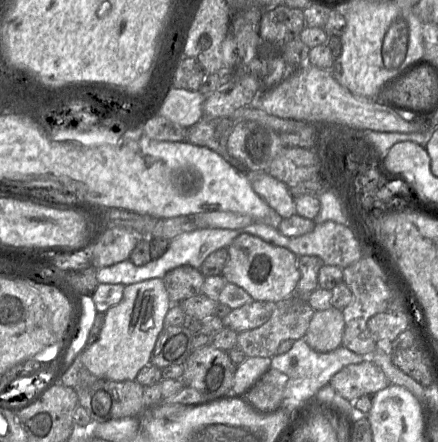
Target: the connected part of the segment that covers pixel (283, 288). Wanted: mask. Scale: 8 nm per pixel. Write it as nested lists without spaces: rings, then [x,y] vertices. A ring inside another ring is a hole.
[[[242,234],[227,247],[228,261],[221,275],[243,288],[255,301],[278,303],[296,293],[300,279],[297,256],[286,247],[273,245],[257,236]]]

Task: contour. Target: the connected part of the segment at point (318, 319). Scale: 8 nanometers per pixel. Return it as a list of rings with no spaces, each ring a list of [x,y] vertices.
[[[333,306],[315,311],[304,338],[317,352],[331,352],[342,345],[345,321],[342,310]]]

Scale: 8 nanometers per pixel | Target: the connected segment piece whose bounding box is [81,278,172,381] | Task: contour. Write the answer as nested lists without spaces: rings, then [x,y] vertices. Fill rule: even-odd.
[[[152,278],[125,286],[122,300],[105,312],[105,321],[98,338],[81,354],[84,366],[95,376],[113,380],[135,380],[139,371],[150,364],[150,358],[164,319],[172,302],[164,281]]]

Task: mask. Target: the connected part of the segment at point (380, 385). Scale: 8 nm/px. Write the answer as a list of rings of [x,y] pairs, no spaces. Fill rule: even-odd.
[[[371,359],[342,368],[329,381],[334,390],[349,401],[363,395],[374,395],[388,387],[390,382],[384,372]]]

